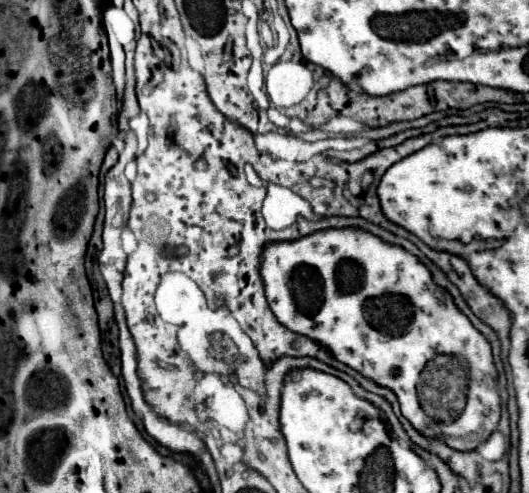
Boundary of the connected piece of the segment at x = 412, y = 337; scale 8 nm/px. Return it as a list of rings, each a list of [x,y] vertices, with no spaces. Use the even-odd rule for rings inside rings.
[[[327,228],[307,234],[293,242],[267,244],[263,250],[261,278],[265,282],[267,302],[283,326],[287,326],[297,334],[321,342],[343,364],[355,368],[365,378],[371,378],[377,384],[391,388],[399,396],[403,416],[415,428],[429,426],[429,416],[435,418],[437,438],[453,446],[455,450],[475,450],[497,428],[501,418],[501,398],[497,390],[497,368],[493,364],[491,344],[471,324],[471,320],[457,308],[453,296],[439,284],[435,284],[431,270],[405,248],[389,244],[379,236],[361,228]],[[445,354],[461,354],[467,358],[469,364],[459,362],[457,356],[445,356]]]

